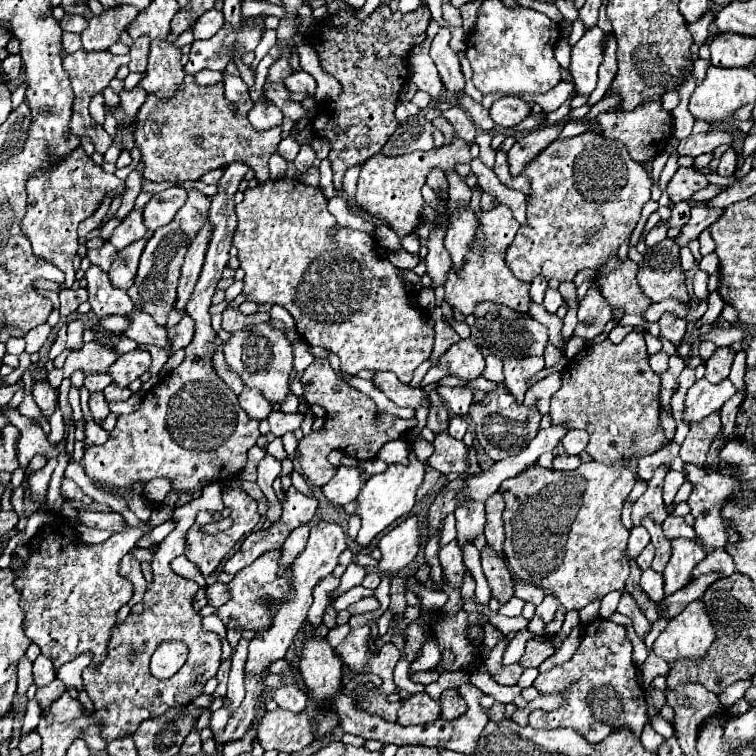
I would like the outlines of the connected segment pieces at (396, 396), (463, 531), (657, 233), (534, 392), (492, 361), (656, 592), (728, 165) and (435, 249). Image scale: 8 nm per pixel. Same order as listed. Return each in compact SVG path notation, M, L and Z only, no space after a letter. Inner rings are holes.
M377 373L373 383L383 389L383 393L397 405L397 407L429 407L429 399L423 391L423 387L411 387L403 385L395 373Z
M469 501L457 507L455 517L457 517L457 541L461 549L465 547L465 543L473 543L479 535L483 535L483 525L485 525L485 505L483 503Z
M656 225L646 236L645 244L653 248L658 245L663 239L667 237L667 231L669 230L667 225Z
M560 372L550 374L526 391L523 404L528 407L536 407L541 415L547 414L551 397L559 390L561 384Z
M489 355L485 358L486 368L483 372L483 376L496 383L504 381L504 374L502 370L502 360L494 355Z
M653 569L643 571L643 575L641 575L641 587L647 593L647 597L651 601L655 601L655 603L659 603L665 597L665 593L663 593L663 575L655 573Z
M729 147L725 153L723 153L723 157L721 157L721 163L719 163L719 169L717 169L717 173L721 175L721 177L727 177L727 175L731 175L731 173L735 173L735 169L737 169L737 151L733 149L733 147Z
M439 225L431 231L429 235L429 243L427 243L427 249L429 249L429 255L425 257L425 263L427 263L427 275L431 277L433 281L433 287L439 287L445 283L445 277L451 269L451 257L447 253L447 249L443 247L443 239L445 239L445 231L439 229Z

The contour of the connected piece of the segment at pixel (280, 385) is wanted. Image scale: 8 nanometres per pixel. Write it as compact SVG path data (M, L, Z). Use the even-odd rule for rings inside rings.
M269 323L249 325L231 335L223 347L229 367L243 379L245 387L259 389L271 403L283 403L289 395L289 375L293 371L293 347L285 339L283 331L269 327Z

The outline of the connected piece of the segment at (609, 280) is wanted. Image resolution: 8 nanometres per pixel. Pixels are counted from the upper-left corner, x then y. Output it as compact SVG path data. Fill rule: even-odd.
M613 255L599 273L601 273L601 295L615 311L635 313L641 317L645 315L651 301L639 289L639 283L635 279L637 265L631 259L627 259L625 263L617 263L617 257Z

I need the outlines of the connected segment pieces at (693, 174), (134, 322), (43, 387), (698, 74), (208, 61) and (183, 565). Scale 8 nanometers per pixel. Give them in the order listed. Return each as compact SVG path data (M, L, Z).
M679 167L667 185L667 193L675 203L679 203L679 201L687 201L707 185L709 181L703 171L697 171L693 167Z
M133 309L129 319L131 319L131 327L125 331L125 335L129 339L133 339L137 343L161 347L167 353L171 351L171 339L167 337L167 329L161 325L155 325L155 319L151 315Z
M35 381L35 385L33 385L33 399L35 399L35 403L41 409L41 415L45 419L49 419L55 413L57 393L47 381Z
M698 58L695 60L693 64L693 76L695 76L698 80L697 83L701 83L703 79L706 77L706 71L707 69L711 66L711 61L710 59L701 59Z
M259 17L259 21L251 25L251 29L247 29L247 25L239 25L239 29L223 25L211 39L193 41L185 73L197 73L201 69L225 71L229 63L241 59L249 51L255 51L263 37L263 31L265 17Z
M179 555L177 559L173 559L171 567L173 567L173 571L175 571L177 575L187 577L187 579L193 579L193 581L197 581L199 587L205 587L205 577L203 577L203 573L201 573L199 567L193 565L185 555Z

